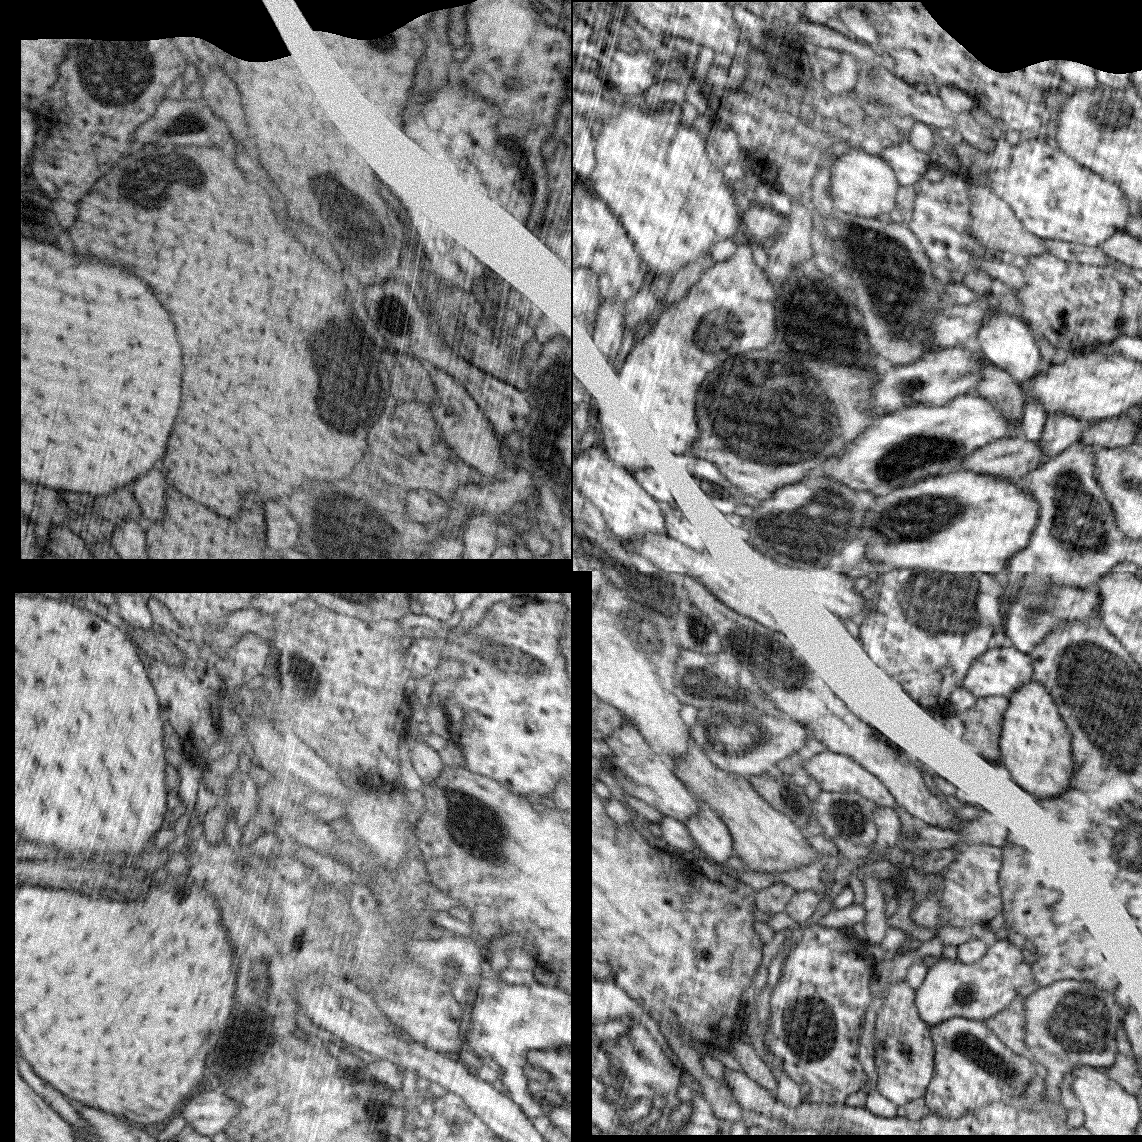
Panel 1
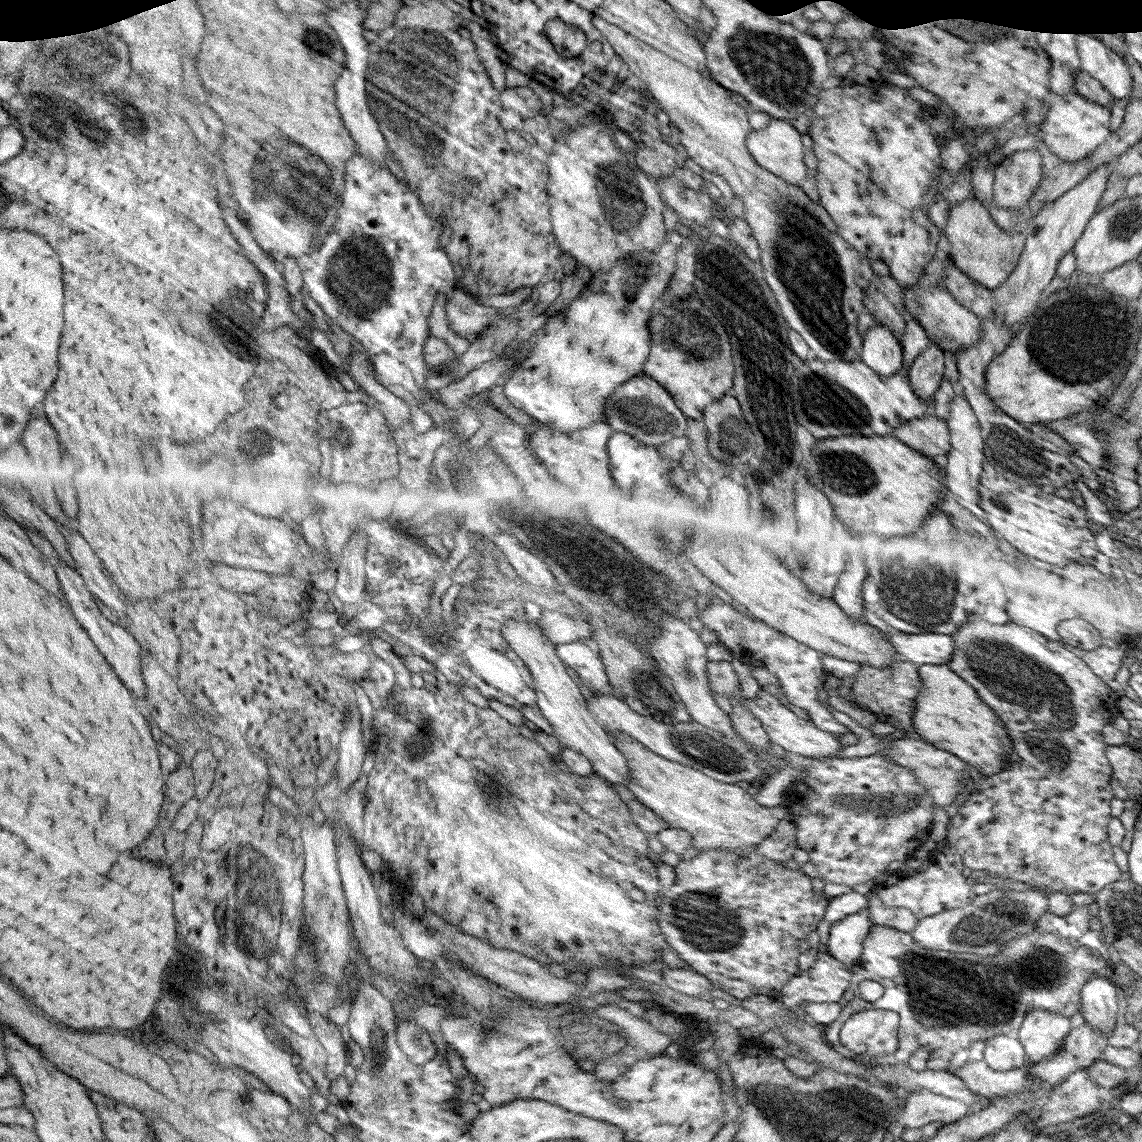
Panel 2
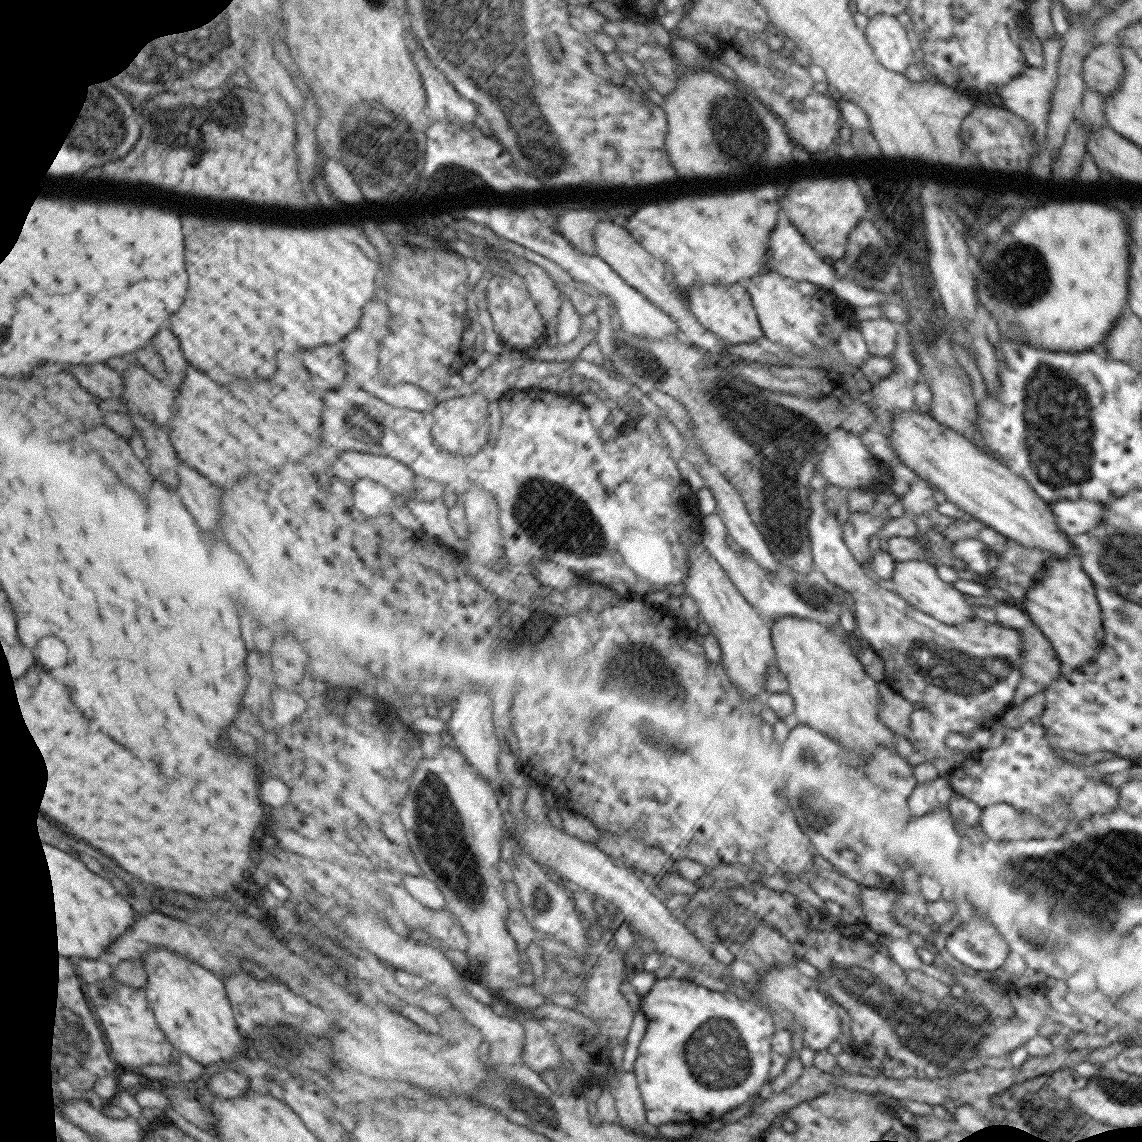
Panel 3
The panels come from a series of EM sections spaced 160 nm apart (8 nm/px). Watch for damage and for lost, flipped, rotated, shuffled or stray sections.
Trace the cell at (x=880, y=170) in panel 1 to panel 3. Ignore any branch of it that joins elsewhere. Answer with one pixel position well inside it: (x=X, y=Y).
(x=890, y=43)

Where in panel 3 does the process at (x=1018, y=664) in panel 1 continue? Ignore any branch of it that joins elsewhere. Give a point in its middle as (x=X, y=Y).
(x=1078, y=518)

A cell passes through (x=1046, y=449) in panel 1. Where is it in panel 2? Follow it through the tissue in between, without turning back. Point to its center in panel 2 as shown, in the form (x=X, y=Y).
(x=925, y=376)

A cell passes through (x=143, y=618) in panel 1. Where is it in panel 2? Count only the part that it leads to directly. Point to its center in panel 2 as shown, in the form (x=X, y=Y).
(x=120, y=649)

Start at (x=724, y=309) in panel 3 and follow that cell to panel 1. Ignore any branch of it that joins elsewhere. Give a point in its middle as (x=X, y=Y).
(x=631, y=512)

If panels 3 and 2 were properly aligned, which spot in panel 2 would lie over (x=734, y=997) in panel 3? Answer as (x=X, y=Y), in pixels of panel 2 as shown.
(x=591, y=1114)

